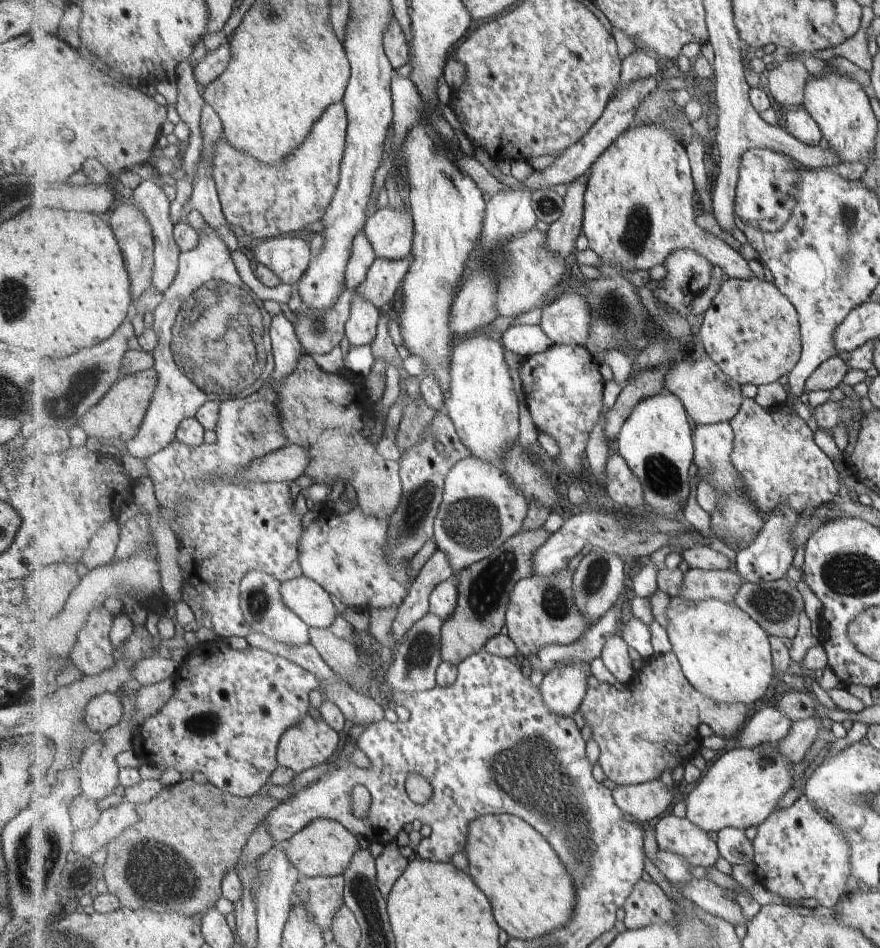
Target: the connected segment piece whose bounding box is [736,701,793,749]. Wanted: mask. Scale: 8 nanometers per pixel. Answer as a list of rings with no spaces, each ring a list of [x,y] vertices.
[[[772,701],[761,707],[741,727],[737,734],[739,749],[758,749],[762,744],[779,743],[792,727],[792,722],[781,711],[772,705]]]

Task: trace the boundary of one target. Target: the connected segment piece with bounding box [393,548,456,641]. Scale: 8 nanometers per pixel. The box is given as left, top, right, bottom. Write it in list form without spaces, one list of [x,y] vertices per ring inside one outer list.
[[[437,548],[413,580],[407,598],[399,607],[393,627],[395,640],[403,640],[413,625],[430,612],[432,590],[440,582],[452,580],[455,576],[449,553]]]

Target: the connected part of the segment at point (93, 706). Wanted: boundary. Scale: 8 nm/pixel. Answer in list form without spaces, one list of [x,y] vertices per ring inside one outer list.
[[[107,691],[94,696],[86,708],[85,724],[96,733],[103,733],[111,726],[119,724],[124,706],[119,695]]]

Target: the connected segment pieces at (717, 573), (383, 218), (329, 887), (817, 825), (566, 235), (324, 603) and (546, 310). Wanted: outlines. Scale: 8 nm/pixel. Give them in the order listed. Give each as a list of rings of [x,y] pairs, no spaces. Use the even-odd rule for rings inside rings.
[[[691,569],[686,572],[684,597],[690,602],[719,599],[723,602],[735,603],[736,594],[739,592],[743,580],[728,569],[703,570]]]
[[[385,206],[366,222],[363,232],[367,235],[375,254],[379,259],[388,261],[404,261],[412,256],[412,244],[414,239],[414,218],[412,211],[406,210],[403,206],[401,210]]]
[[[344,875],[301,878],[292,894],[293,907],[305,905],[323,930],[332,930],[336,912],[345,905],[345,885]]]
[[[803,793],[793,806],[777,809],[763,824],[757,827],[757,835],[752,841],[756,864],[757,881],[769,891],[791,900],[815,898],[819,904],[831,908],[837,906],[840,898],[849,892],[854,883],[852,876],[852,846],[843,827],[829,816],[825,816],[814,802]]]
[[[589,174],[579,177],[567,186],[563,216],[551,224],[548,249],[567,260],[575,252],[575,242],[584,232],[585,195]]]
[[[305,575],[282,581],[282,596],[284,603],[310,628],[329,628],[341,611],[329,591]]]
[[[562,291],[541,310],[539,325],[555,344],[585,346],[590,334],[590,316],[583,295]]]

